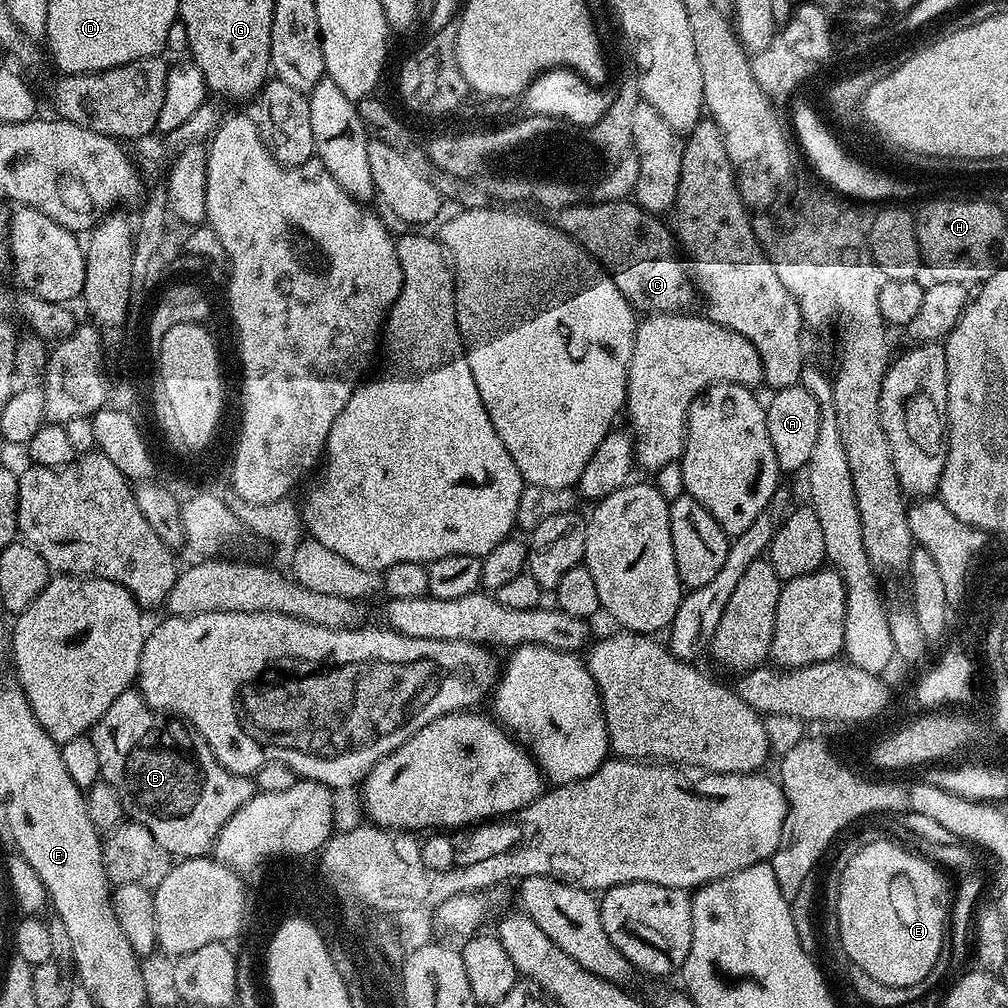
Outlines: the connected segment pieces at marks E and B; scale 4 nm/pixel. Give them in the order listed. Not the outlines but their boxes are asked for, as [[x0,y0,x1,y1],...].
[[837,838,950,986],[91,690,254,858]]

